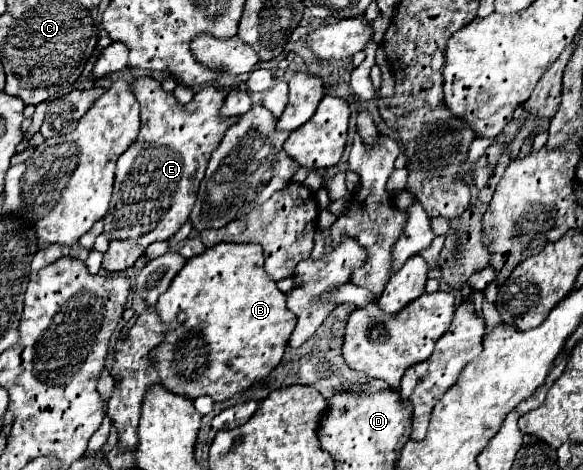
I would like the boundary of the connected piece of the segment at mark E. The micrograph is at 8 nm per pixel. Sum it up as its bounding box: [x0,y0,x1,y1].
[103,77,235,271]

